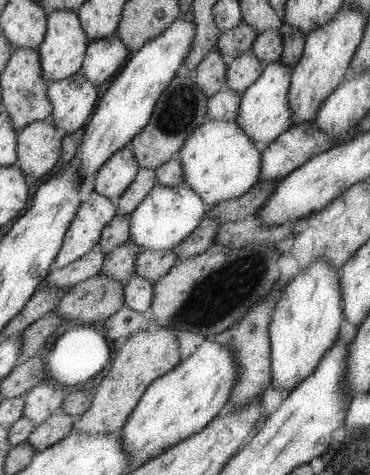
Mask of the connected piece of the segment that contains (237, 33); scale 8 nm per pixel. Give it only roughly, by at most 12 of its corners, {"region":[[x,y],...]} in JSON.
{"region":[[242,20],[221,34],[226,63],[250,52],[259,33]]}

